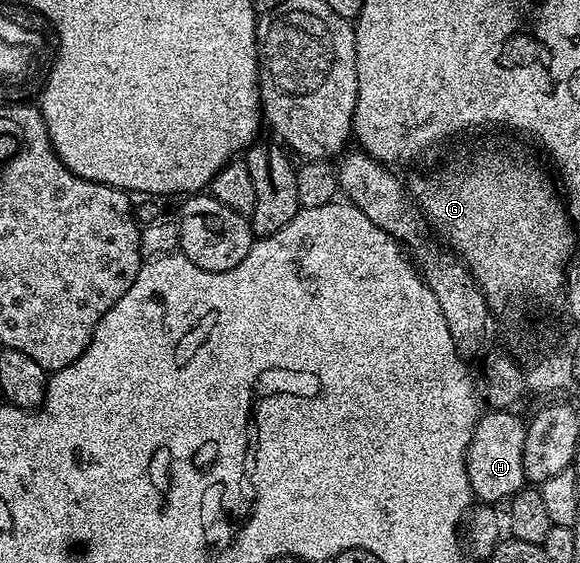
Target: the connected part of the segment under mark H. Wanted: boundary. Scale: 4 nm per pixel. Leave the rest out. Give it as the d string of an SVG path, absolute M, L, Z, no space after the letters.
M498 410L502 412L486 412L483 411L478 417L476 426L472 430L472 442L468 442L468 450L466 451L466 469L468 470L468 482L470 483L471 493L475 497L478 496L483 505L497 505L497 500L502 502L509 501L511 496L522 491L527 483L524 474L524 434L526 433L526 424L516 413L510 412L514 410Z

